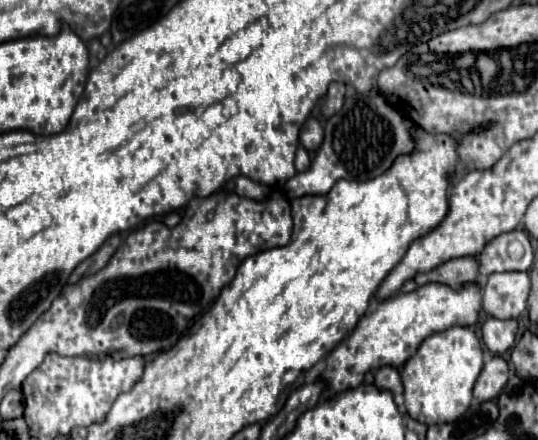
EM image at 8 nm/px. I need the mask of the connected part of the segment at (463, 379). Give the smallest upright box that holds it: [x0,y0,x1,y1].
[402,326,482,424]

